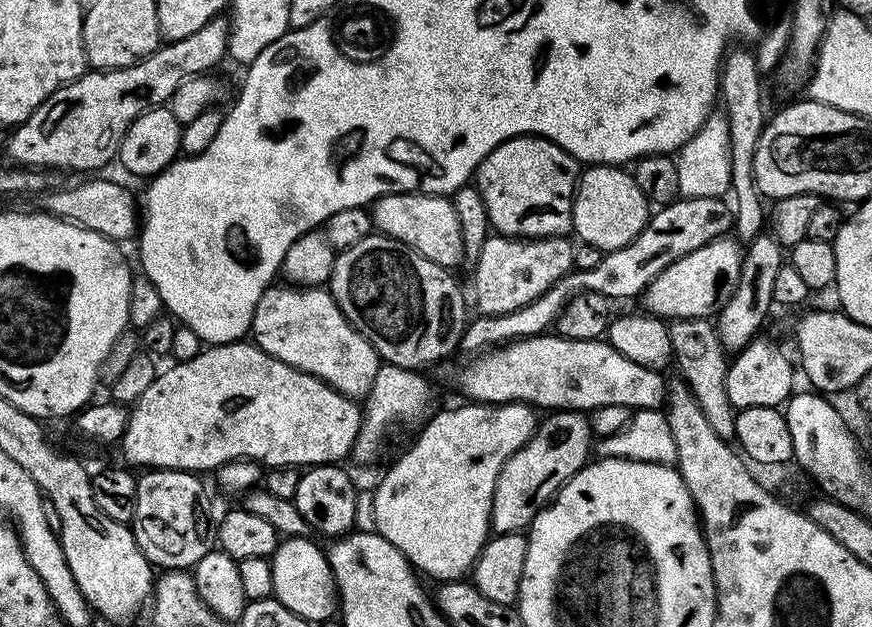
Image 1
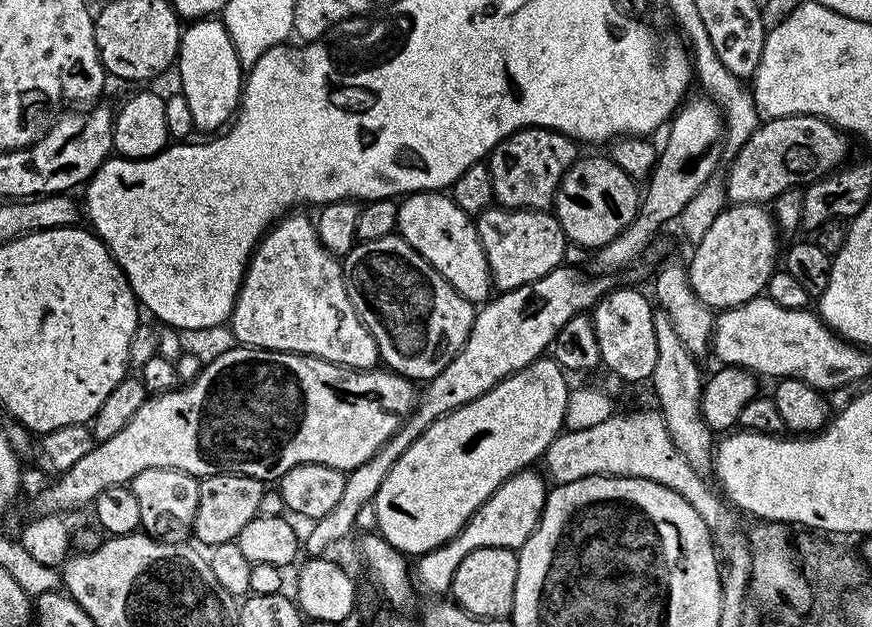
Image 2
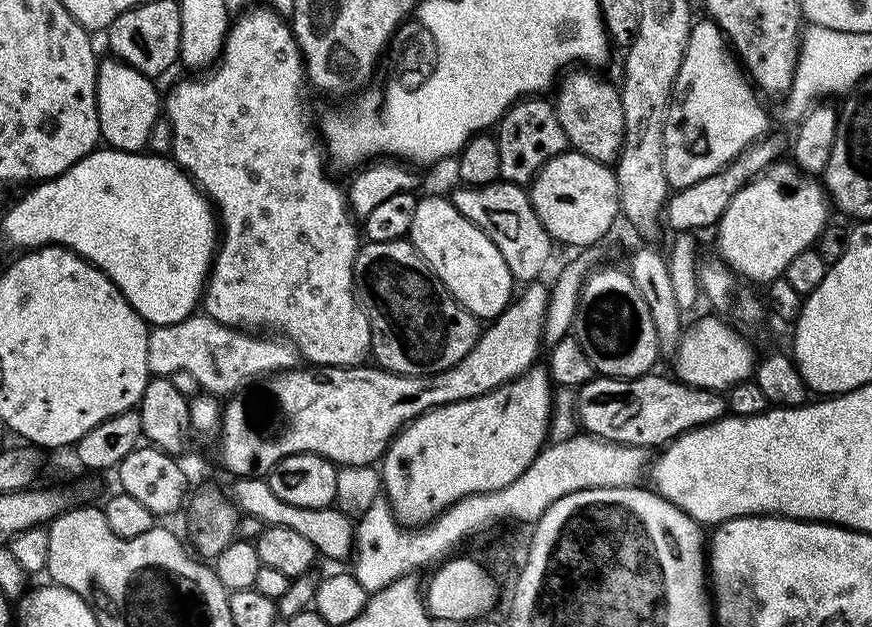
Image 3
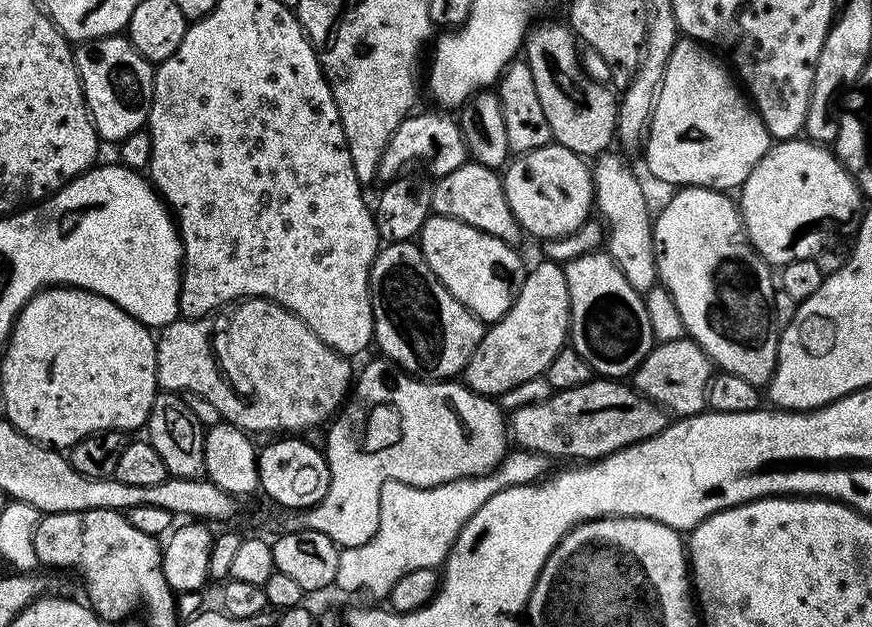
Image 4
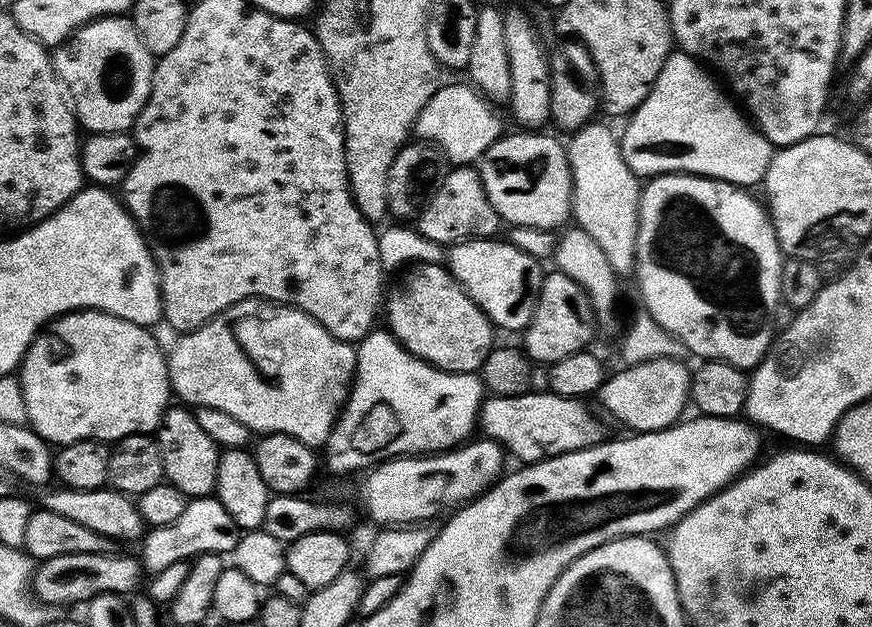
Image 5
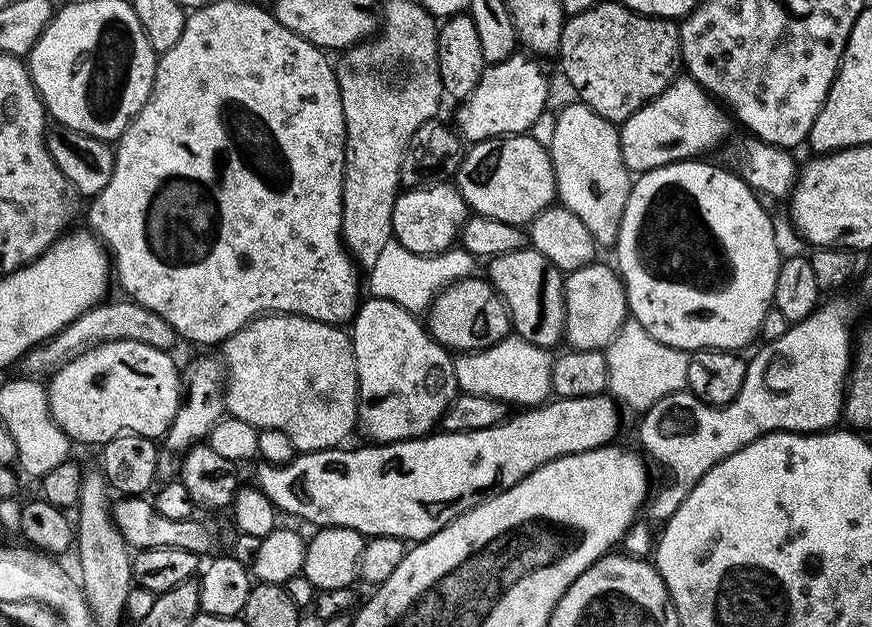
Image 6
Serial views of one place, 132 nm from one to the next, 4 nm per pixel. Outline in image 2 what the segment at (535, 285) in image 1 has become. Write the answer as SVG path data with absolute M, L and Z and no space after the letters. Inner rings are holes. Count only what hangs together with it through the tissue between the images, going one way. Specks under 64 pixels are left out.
M493 206L479 213L474 223L486 254L492 283L500 292L526 286L563 265L562 250L566 250L569 241L551 211Z

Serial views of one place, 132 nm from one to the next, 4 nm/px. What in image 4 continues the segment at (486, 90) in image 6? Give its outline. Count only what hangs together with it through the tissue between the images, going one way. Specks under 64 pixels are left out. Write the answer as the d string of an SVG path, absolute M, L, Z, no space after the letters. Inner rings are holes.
M444 110L436 111L440 112L417 111L415 114L410 114L401 122L398 130L394 130L394 134L378 162L377 181L395 180L405 170L411 169L408 167L415 160L420 164L425 164L429 168L427 171L433 177L439 178L450 174L450 170L458 170L458 166L462 166L469 159L468 149L465 148L464 139L460 136L457 117Z

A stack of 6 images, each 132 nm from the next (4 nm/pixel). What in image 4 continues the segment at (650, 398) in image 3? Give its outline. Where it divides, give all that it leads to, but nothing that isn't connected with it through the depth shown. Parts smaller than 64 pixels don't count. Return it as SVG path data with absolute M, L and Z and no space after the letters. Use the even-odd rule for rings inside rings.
M593 378L582 386L561 388L553 391L544 401L524 404L515 409L510 416L510 436L515 443L516 440L520 443L517 445L525 452L540 452L549 458L573 456L576 462L595 462L605 456L613 456L632 444L641 444L643 440L654 438L669 423L669 413L637 392L631 383L616 378Z

